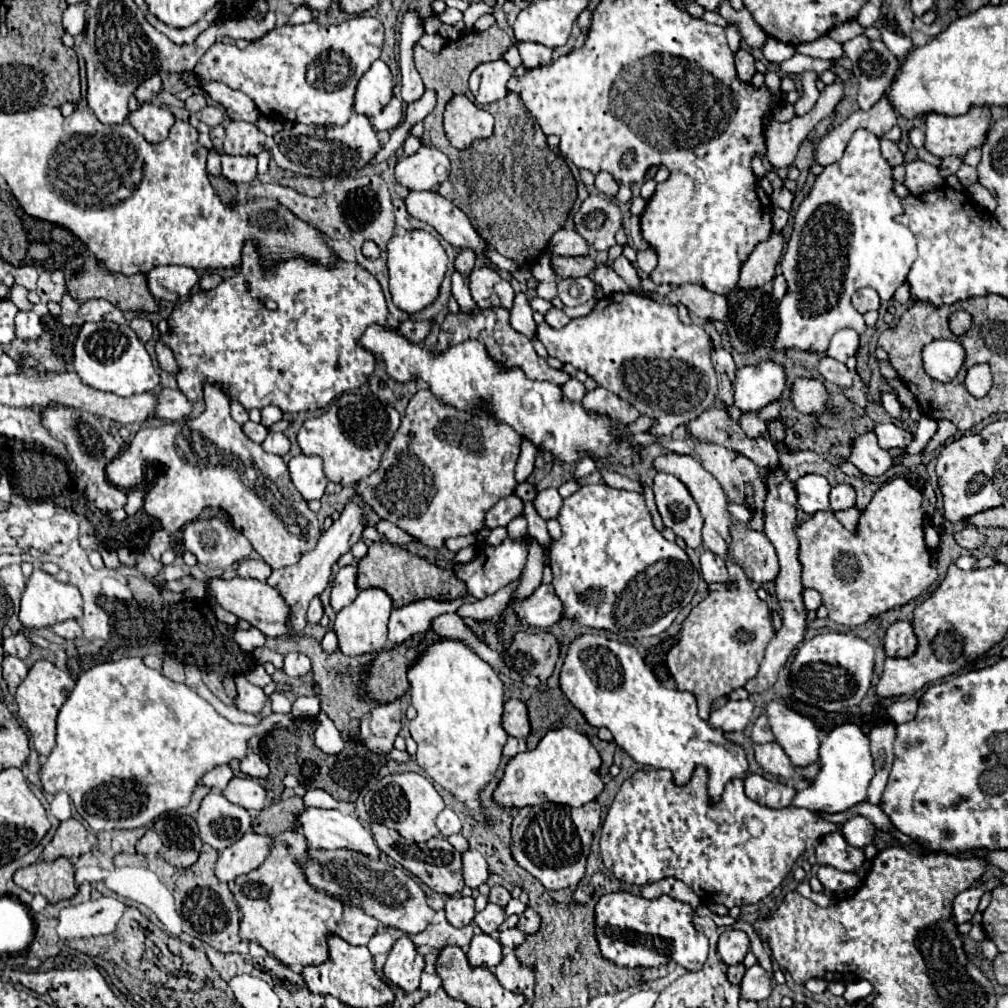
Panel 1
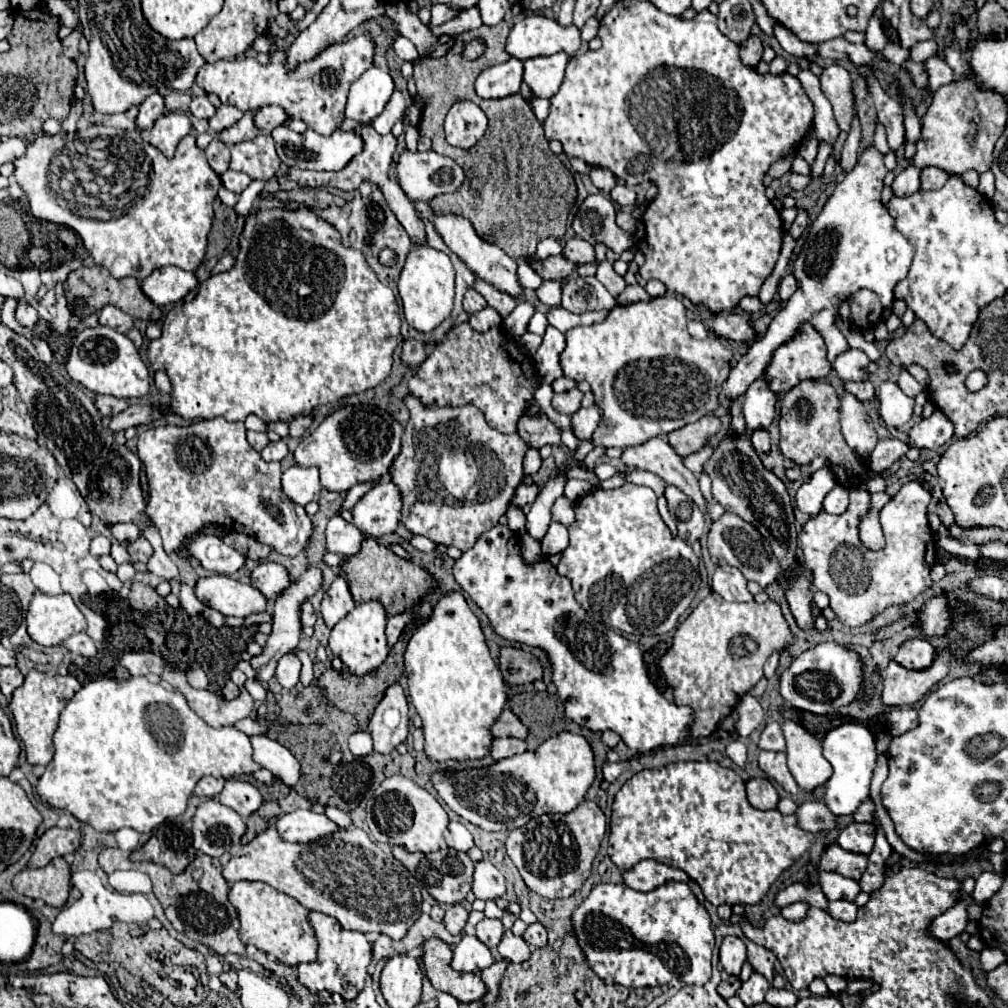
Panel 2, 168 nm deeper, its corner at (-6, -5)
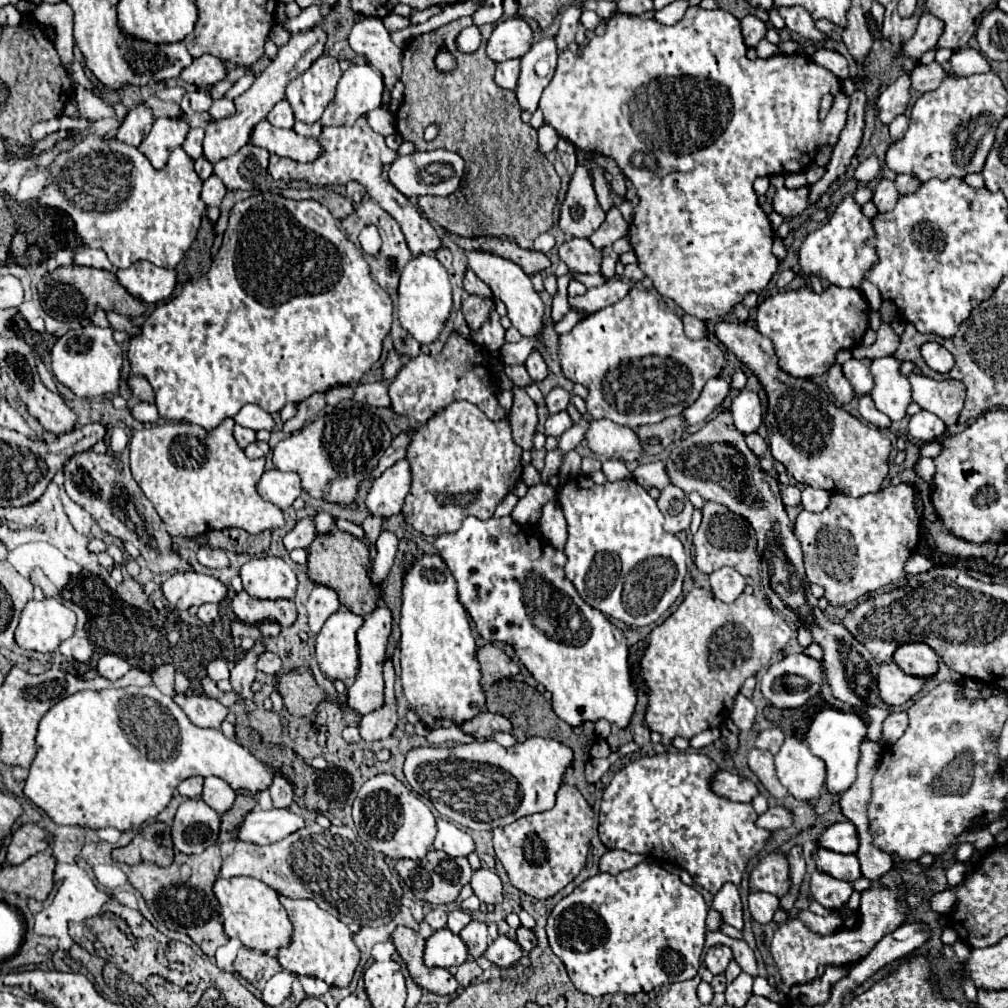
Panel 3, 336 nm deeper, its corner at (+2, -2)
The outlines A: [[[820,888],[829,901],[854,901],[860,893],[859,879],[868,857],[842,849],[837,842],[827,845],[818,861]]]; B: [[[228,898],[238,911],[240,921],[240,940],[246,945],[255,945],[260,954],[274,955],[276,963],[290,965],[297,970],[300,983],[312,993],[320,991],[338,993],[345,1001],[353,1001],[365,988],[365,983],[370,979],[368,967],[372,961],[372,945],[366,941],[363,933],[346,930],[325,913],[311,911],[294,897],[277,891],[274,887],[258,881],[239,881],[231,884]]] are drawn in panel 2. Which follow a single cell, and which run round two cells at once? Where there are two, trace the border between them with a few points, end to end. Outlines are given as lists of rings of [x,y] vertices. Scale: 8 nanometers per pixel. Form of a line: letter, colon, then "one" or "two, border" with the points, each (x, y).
A: two, border (819, 872), (821, 870), (839, 872), (858, 881)
B: two, border (311, 911), (308, 919), (317, 938), (316, 958), (313, 962), (301, 962), (294, 967)

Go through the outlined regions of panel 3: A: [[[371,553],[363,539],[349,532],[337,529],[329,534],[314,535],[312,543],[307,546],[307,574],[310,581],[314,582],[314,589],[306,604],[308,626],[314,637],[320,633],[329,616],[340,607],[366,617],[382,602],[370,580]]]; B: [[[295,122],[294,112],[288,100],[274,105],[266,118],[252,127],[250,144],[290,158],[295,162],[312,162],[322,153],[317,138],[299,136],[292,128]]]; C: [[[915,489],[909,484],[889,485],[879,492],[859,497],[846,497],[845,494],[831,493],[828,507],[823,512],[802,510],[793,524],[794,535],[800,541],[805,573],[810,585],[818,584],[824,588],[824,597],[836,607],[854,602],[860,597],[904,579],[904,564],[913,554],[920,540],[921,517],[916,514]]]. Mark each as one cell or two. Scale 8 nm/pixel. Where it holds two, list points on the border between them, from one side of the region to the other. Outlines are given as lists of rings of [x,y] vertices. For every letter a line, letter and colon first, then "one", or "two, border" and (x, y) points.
A: two, border (314, 585), (320, 584), (329, 587), (337, 595), (337, 600), (341, 606)
B: two, border (266, 117), (277, 127), (291, 129)
C: one

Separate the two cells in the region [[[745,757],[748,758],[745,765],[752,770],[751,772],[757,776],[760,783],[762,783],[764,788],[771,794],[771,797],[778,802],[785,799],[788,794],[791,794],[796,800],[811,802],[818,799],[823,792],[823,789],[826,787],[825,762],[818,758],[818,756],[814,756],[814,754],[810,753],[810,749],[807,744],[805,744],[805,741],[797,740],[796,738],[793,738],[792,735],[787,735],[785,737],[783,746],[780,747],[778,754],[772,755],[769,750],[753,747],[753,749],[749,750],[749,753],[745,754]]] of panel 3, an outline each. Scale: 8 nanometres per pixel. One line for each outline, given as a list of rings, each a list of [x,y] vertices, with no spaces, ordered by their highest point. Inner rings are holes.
[[[792,735],[785,737],[775,754],[775,769],[782,786],[796,800],[816,800],[826,787],[825,762],[810,753],[805,741]]]
[[[753,747],[749,750],[749,753],[745,754],[745,757],[748,758],[745,765],[757,776],[773,799],[779,802],[788,796],[788,790],[778,780],[775,769],[775,755],[772,755],[769,750]]]

